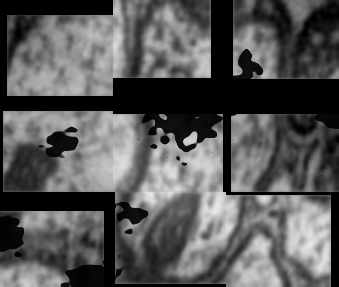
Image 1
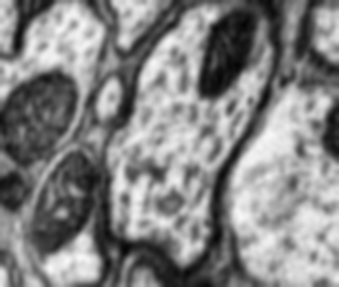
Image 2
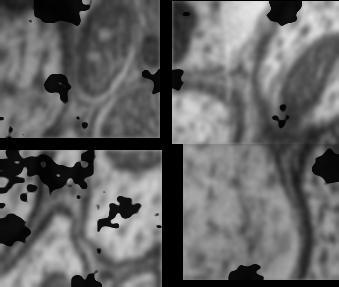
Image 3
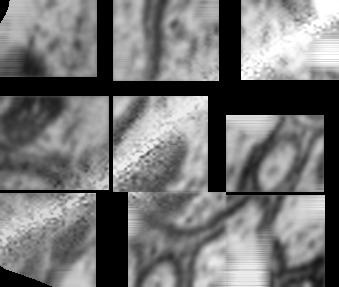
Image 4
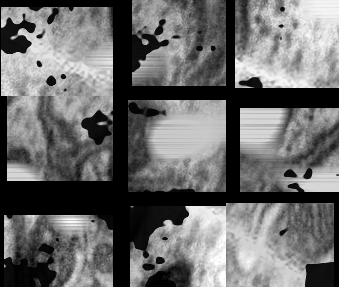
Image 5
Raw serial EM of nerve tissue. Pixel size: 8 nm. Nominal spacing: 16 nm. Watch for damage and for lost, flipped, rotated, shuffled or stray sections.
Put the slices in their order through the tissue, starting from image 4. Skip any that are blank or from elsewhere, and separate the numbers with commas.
4, 5, 1, 3, 2

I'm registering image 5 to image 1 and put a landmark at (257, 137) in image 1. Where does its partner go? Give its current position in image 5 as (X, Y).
(335, 78)

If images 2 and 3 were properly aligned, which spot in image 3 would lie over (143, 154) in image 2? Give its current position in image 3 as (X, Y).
(26, 107)

